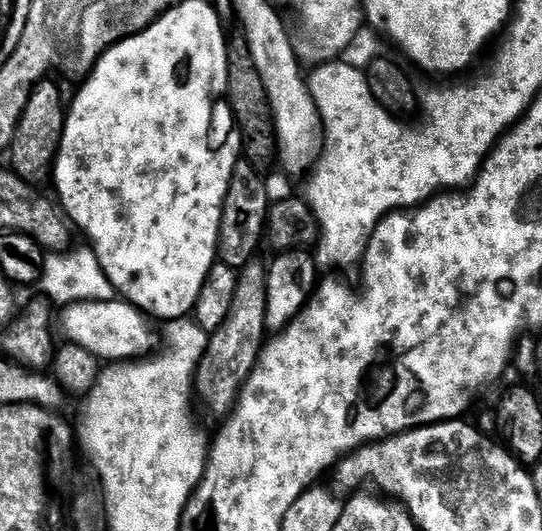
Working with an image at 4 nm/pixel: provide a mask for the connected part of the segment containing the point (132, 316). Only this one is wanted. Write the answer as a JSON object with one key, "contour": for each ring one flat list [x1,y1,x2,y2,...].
{"contour":[[117,298,110,301,78,302,63,309,62,320,71,343,87,348,99,359,110,362,136,360,149,355,156,342,147,315,133,303]]}

